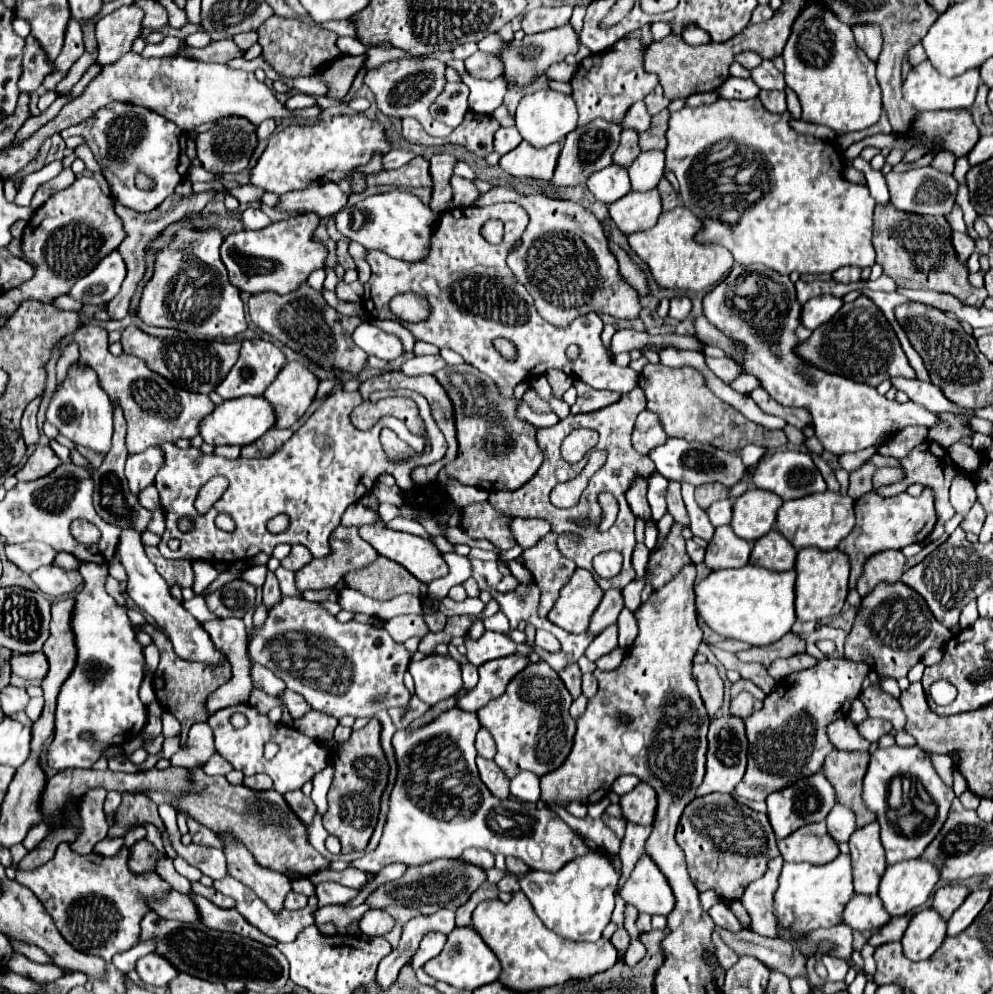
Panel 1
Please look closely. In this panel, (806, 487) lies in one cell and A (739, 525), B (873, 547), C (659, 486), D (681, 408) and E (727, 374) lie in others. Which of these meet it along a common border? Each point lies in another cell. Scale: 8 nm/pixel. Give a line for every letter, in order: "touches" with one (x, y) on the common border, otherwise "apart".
A: touches (768, 490)
B: apart
C: apart
D: touches (777, 448)
E: apart

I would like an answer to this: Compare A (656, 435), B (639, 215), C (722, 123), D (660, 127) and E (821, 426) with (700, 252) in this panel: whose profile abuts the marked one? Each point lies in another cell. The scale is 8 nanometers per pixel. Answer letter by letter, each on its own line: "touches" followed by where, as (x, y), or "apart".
A: apart
B: touches (646, 229)
C: touches (702, 229)
D: apart
E: touches (721, 280)

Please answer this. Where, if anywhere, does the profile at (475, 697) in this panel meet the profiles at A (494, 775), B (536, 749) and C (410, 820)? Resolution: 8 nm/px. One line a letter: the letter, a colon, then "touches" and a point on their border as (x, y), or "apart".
A: apart
B: touches (505, 690)
C: touches (464, 709)

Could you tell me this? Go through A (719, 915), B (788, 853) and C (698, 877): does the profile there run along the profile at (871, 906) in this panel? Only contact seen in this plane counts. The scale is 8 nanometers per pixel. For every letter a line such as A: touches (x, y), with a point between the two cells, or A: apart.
A: apart
B: apart
C: apart

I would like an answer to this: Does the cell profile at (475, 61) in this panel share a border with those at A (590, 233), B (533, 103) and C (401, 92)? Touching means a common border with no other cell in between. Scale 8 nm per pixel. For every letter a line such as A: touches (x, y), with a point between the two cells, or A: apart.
A: apart
B: apart
C: apart

